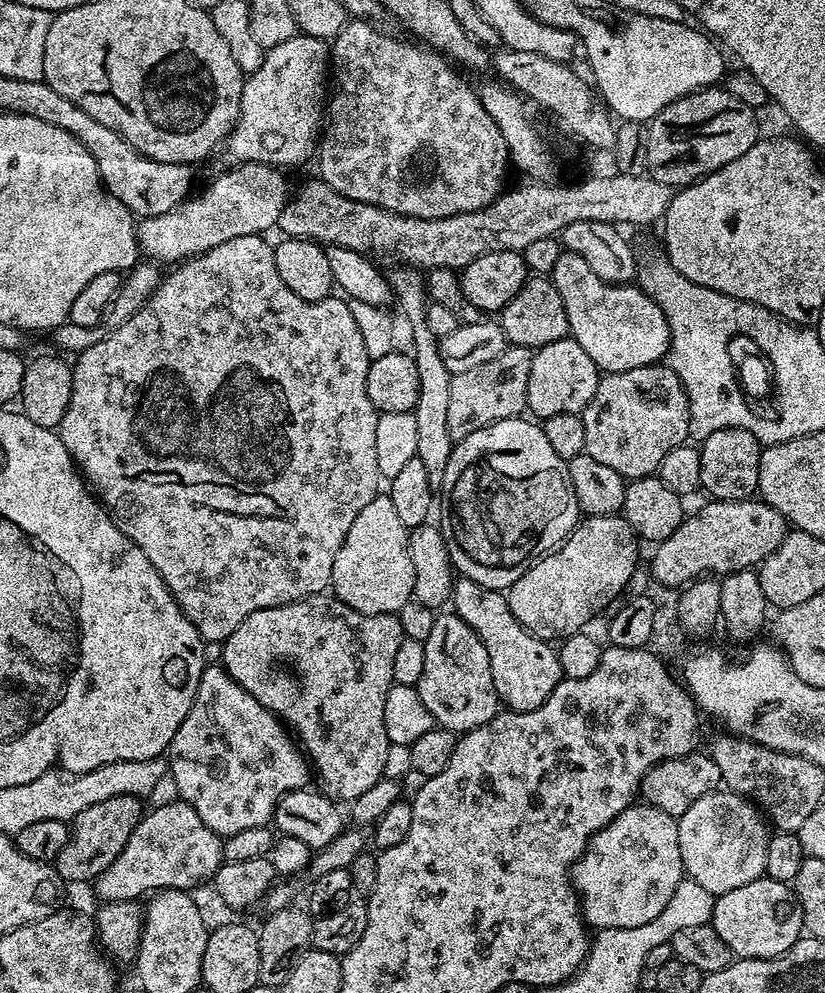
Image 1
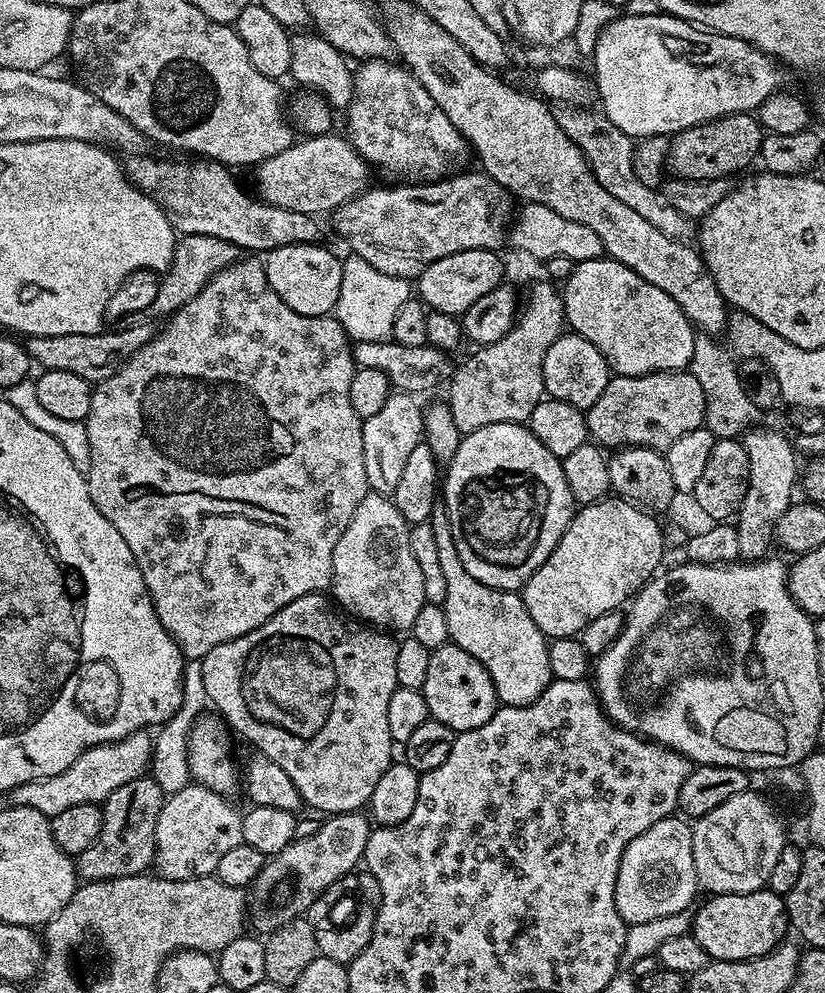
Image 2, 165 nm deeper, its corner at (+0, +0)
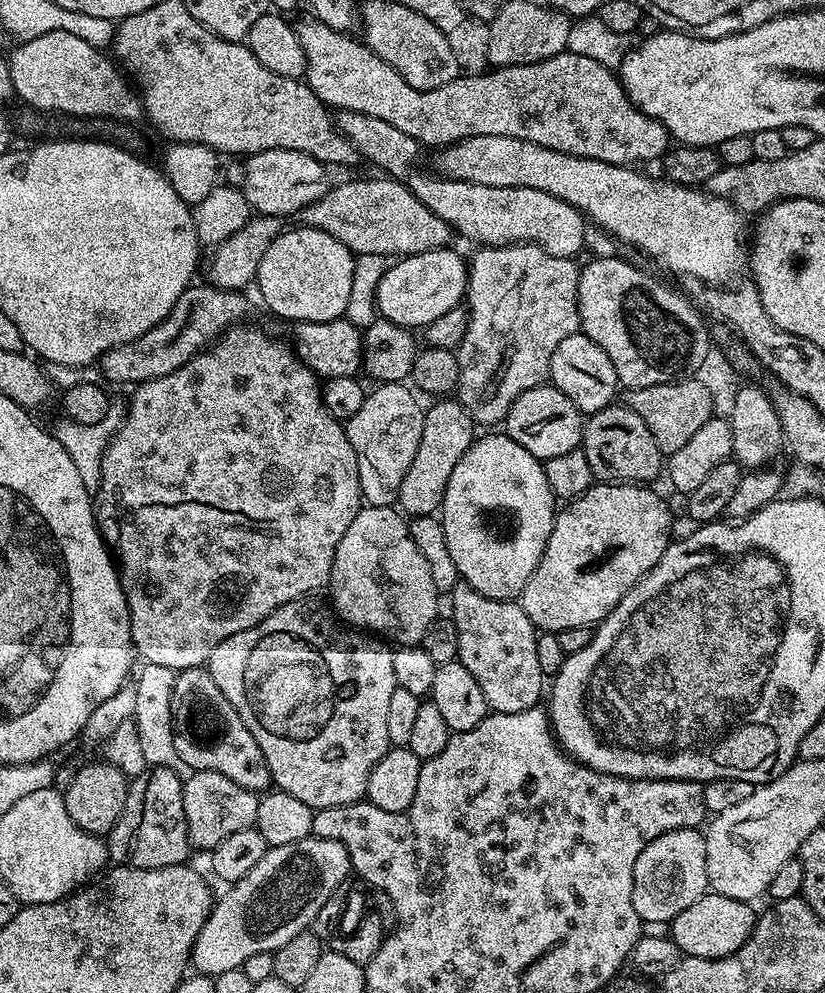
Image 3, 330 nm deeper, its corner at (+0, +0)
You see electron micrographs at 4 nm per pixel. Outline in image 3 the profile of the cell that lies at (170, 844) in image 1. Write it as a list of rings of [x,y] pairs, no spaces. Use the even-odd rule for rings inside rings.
[[[197,772],[184,780],[182,806],[188,819],[188,839],[191,847],[211,850],[238,830],[246,830],[255,825],[258,818],[258,802],[260,796],[250,790],[242,790],[238,782],[230,782],[230,778],[222,778],[217,772]]]

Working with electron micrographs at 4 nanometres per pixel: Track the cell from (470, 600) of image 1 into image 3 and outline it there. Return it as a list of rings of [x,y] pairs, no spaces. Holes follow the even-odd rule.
[[[463,582],[456,585],[450,600],[450,618],[458,630],[458,662],[482,686],[489,709],[518,714],[537,707],[546,692],[546,677],[538,666],[538,629],[526,618],[526,610],[516,600],[486,598]]]

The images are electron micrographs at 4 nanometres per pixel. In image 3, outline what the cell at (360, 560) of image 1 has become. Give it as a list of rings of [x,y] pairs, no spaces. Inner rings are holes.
[[[392,506],[361,507],[354,522],[350,522],[350,527],[346,529],[346,534],[342,534],[342,542],[338,542],[332,567],[331,588],[333,604],[331,607],[345,625],[363,630],[396,646],[419,645],[426,630],[430,630],[430,622],[438,618],[439,612],[436,611],[440,608],[441,597],[434,586],[430,566],[426,566],[426,558],[422,558],[418,546],[414,546],[414,538],[410,538],[408,520]]]

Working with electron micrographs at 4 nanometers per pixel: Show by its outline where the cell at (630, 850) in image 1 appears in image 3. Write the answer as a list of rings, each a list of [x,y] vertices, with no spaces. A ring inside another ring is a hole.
[[[679,828],[654,838],[634,862],[632,901],[643,922],[668,924],[707,891],[706,842],[700,828]]]

